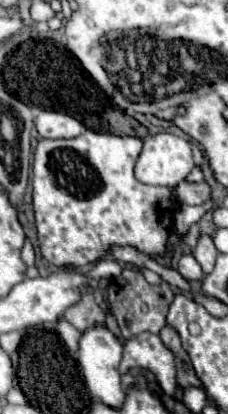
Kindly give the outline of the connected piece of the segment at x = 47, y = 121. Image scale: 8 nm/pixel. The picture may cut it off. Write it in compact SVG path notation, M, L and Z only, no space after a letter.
M42 110L40 116L36 118L36 128L42 138L72 138L72 136L80 136L84 126L70 114Z

